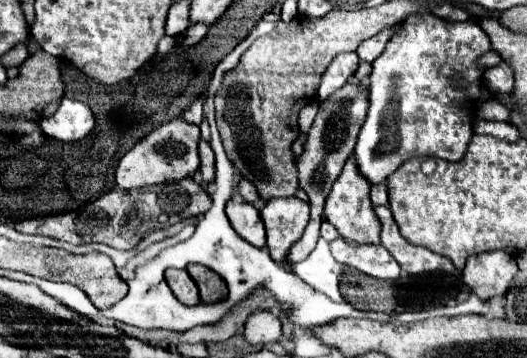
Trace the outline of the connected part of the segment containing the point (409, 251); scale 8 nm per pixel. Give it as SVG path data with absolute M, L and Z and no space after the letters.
M375 207L375 213L383 225L381 229L381 245L395 257L395 261L409 273L409 275L421 275L421 273L433 273L433 271L445 271L445 273L457 273L455 265L443 257L437 255L425 247L417 247L409 243L401 233L399 227L391 215L389 207Z

